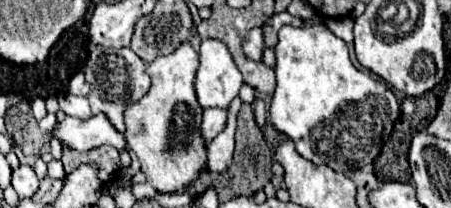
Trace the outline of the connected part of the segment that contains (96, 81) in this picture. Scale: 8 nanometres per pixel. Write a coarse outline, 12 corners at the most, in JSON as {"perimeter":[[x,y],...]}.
{"perimeter":[[95,45],[83,67],[93,113],[125,131],[123,109],[147,93],[145,63]]}

